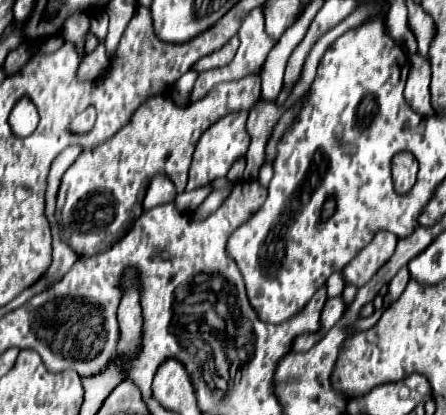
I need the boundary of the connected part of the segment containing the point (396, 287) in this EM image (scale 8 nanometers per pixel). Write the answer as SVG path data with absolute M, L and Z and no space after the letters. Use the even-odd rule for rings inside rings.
M403 267L403 269L389 281L389 291L387 291L387 295L385 295L385 307L389 307L391 303L395 303L395 301L399 299L399 295L403 293L407 281L409 281L409 273L407 273L407 269Z

